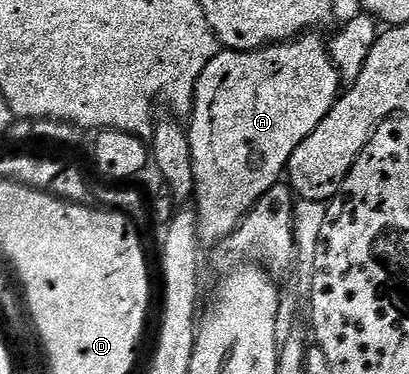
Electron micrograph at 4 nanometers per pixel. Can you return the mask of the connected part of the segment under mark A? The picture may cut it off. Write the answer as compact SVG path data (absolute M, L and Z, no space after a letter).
M309 32L287 42L262 46L259 50L229 50L224 48L214 56L214 60L210 60L210 64L206 64L206 68L202 68L202 76L198 76L196 95L190 115L192 123L187 123L186 126L190 140L190 152L194 160L194 184L196 185L194 209L198 216L201 247L219 247L239 228L241 220L255 208L258 200L262 200L262 196L266 196L266 192L270 192L270 188L274 188L285 177L290 156L294 156L294 148L298 148L298 144L302 144L302 140L306 140L306 136L310 136L310 132L314 132L314 128L318 128L318 124L322 124L322 120L328 115L337 98L340 97L342 93L340 72L332 63L329 43L325 39L320 39L318 35L319 33Z

